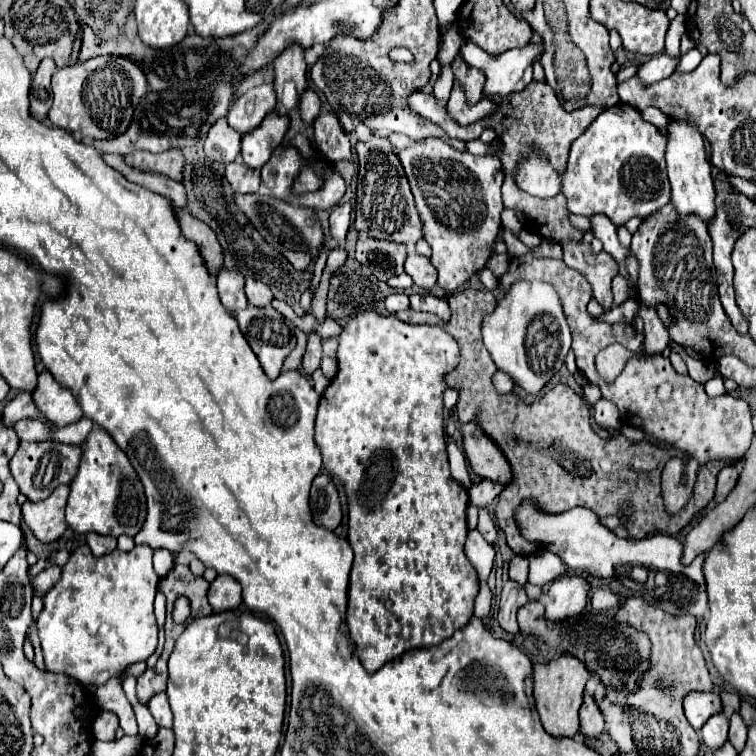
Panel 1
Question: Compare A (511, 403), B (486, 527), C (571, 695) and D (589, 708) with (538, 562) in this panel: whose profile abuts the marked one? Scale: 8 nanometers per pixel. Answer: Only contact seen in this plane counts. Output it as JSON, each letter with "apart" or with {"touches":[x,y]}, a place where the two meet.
{"A":{"touches":[535,552]},"B":"apart","C":"apart","D":"apart"}

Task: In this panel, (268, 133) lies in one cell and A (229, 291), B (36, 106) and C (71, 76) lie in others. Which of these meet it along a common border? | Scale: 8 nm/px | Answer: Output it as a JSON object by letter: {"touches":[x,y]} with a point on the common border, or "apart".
{"A":"apart","B":"apart","C":"apart"}

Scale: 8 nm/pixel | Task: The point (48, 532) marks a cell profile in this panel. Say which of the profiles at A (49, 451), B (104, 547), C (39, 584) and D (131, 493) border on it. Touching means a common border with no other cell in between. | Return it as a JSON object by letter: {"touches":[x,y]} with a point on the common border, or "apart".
{"A":{"touches":[49,495]},"B":"apart","C":"apart","D":{"touches":[65,506]}}

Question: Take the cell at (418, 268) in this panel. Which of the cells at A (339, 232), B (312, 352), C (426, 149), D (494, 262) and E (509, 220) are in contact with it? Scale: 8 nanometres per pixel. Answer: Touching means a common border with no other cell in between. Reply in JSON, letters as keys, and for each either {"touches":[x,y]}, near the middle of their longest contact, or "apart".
{"A":"apart","B":"apart","C":{"touches":[435,268]},"D":"apart","E":"apart"}

